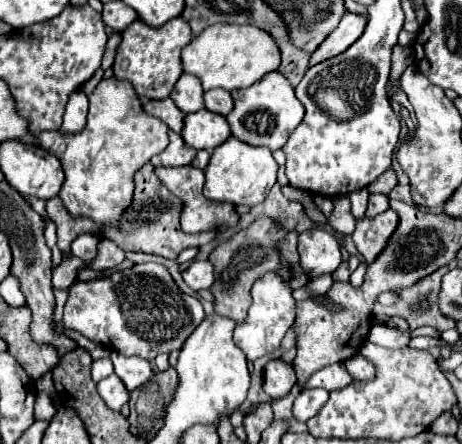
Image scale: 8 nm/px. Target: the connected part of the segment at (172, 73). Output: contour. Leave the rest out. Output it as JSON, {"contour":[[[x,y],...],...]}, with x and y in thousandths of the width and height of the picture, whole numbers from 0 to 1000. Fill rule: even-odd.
{"contour":[[[392,36],[366,45],[348,63],[327,63],[310,45],[292,45],[279,63],[262,72],[262,86],[266,90],[253,108],[245,144],[249,176],[279,180],[305,221],[327,221],[327,225],[361,221],[374,207],[379,185],[396,167],[392,113],[418,90],[409,54]]]}

